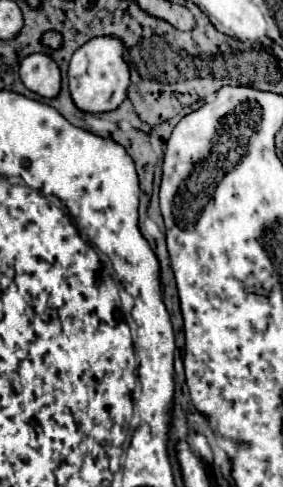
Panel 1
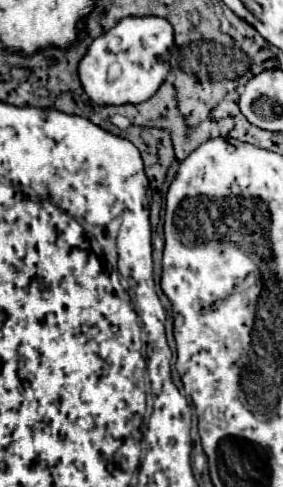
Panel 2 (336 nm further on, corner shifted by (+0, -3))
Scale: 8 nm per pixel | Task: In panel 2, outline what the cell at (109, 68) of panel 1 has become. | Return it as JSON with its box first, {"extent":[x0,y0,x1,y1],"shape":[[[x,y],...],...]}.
{"extent":[79,17,175,105],"shape":[[[125,17],[113,29],[109,29],[105,35],[97,37],[91,43],[87,55],[79,63],[79,77],[81,77],[81,83],[87,91],[87,95],[97,105],[143,103],[143,101],[151,99],[171,73],[169,53],[171,53],[173,43],[175,43],[175,37],[173,37],[171,23],[167,19],[161,19],[161,17]]]}

